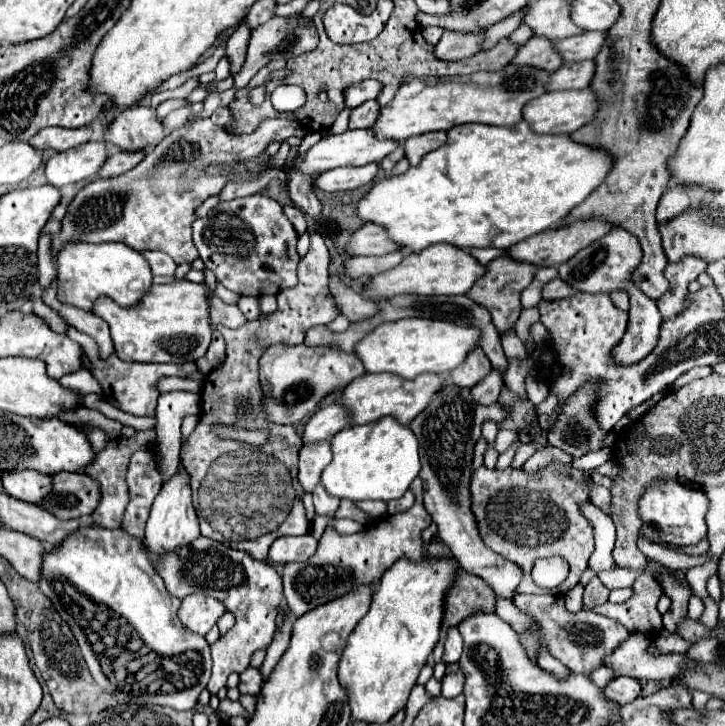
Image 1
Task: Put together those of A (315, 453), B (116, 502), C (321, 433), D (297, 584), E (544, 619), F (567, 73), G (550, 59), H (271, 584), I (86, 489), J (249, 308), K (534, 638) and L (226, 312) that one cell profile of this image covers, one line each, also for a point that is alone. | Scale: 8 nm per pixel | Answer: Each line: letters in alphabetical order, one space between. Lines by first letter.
A
B
C
D
E K
F
G
H
I
J
L

